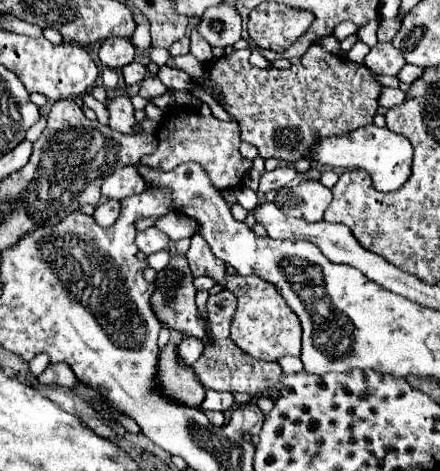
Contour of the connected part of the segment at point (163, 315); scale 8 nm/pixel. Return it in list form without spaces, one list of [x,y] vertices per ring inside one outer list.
[[[174,255],[170,259],[168,267],[156,275],[154,285],[156,285],[156,291],[152,293],[152,311],[158,317],[158,321],[162,323],[162,327],[178,331],[184,337],[198,337],[198,339],[206,337],[204,319],[200,317],[200,311],[198,311],[196,301],[194,301],[196,287],[192,285],[192,273],[190,273],[186,257]]]

